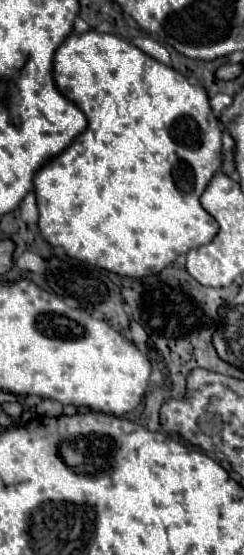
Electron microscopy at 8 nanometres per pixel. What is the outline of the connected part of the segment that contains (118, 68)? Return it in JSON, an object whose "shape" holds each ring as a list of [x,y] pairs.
{"shape":[[[96,30],[88,32],[72,32],[56,50],[54,56],[54,80],[62,96],[72,100],[88,118],[88,128],[68,146],[60,156],[52,158],[44,168],[34,178],[34,192],[36,192],[36,202],[40,210],[40,232],[44,240],[48,240],[52,246],[62,246],[70,258],[76,258],[80,262],[88,262],[92,266],[116,272],[120,276],[130,276],[130,278],[142,278],[148,274],[158,274],[164,270],[168,264],[172,264],[180,254],[186,254],[192,248],[198,248],[202,244],[208,244],[216,232],[218,232],[218,222],[200,206],[200,196],[206,190],[208,182],[212,176],[220,170],[222,166],[222,128],[218,118],[214,116],[208,94],[204,88],[190,84],[186,76],[180,72],[172,70],[170,66],[150,58],[130,42],[114,36],[114,34],[104,34]]]}

